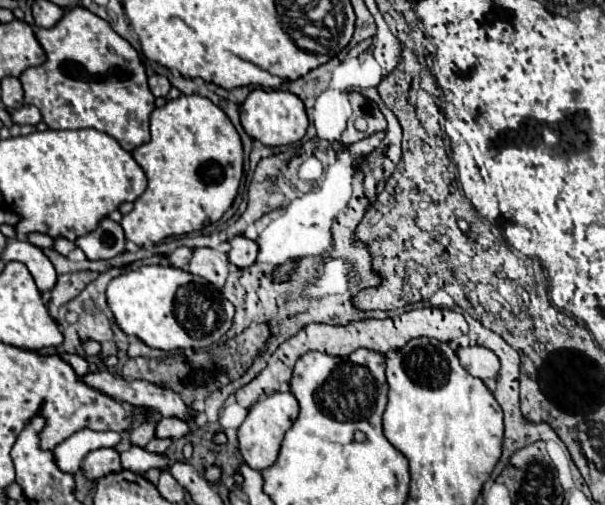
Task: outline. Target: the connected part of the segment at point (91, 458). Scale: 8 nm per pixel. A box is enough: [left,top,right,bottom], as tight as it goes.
[84,447,120,479]

